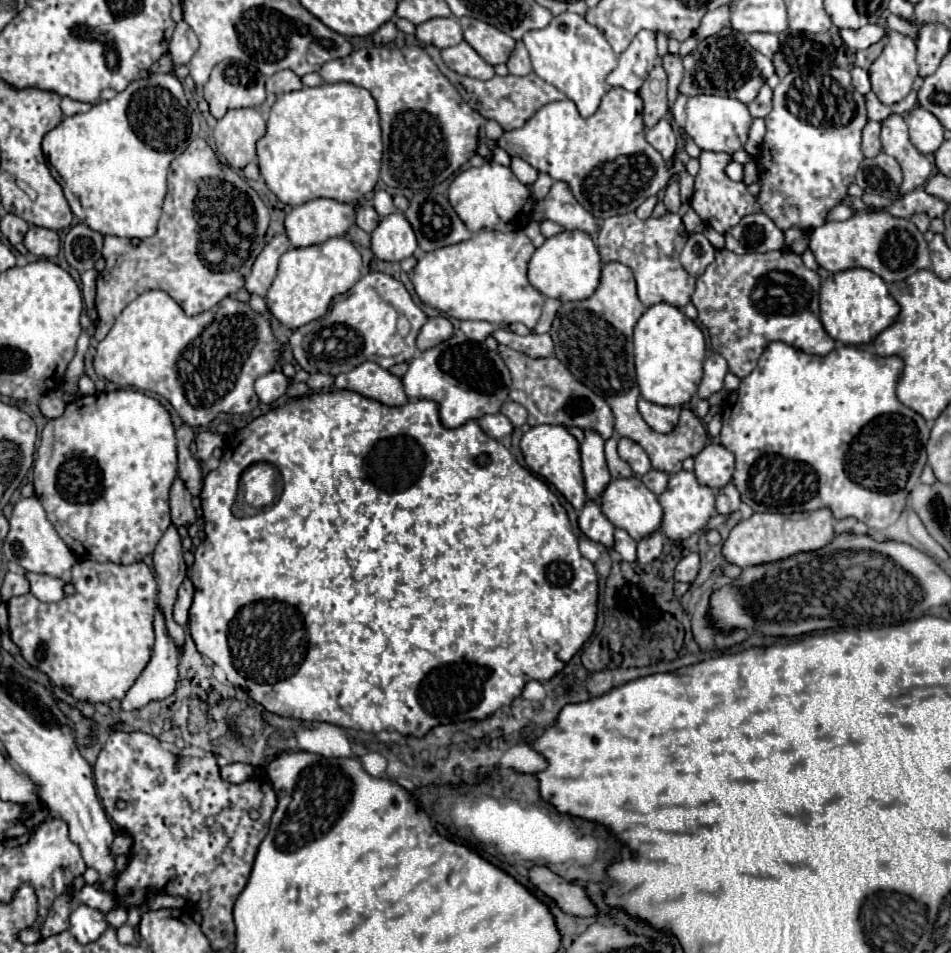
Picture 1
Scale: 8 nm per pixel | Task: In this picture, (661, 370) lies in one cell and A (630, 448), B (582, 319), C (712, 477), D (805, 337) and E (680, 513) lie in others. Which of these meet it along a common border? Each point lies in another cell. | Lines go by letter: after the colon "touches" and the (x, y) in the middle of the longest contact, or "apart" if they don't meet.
A: apart
B: touches (633, 353)
C: apart
D: touches (707, 339)
E: apart

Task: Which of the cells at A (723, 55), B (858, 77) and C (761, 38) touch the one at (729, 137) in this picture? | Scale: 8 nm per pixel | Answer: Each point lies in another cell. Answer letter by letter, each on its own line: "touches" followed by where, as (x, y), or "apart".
A: touches (720, 94)
B: apart
C: apart

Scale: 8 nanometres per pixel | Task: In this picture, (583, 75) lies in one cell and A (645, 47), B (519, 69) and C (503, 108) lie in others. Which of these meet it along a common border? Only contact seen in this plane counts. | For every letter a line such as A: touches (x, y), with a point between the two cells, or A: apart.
A: touches (611, 71)
B: touches (527, 53)
C: touches (550, 83)

